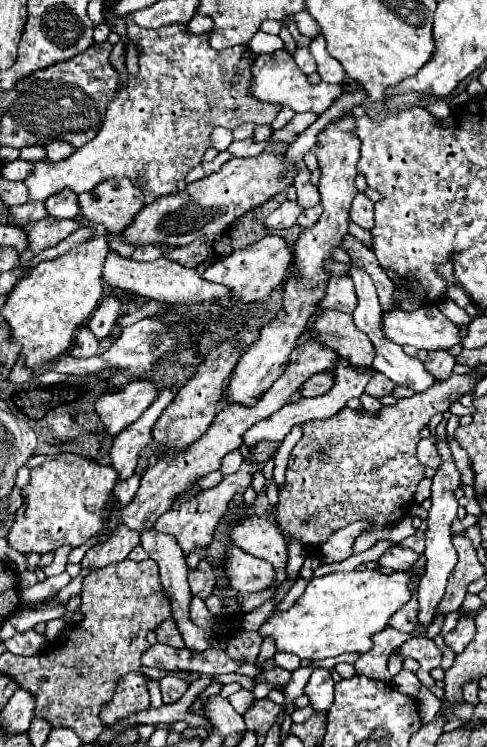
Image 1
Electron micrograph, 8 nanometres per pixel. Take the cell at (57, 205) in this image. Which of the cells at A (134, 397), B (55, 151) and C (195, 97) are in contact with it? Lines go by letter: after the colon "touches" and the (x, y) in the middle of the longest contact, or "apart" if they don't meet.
A: apart
B: apart
C: touches (61, 191)

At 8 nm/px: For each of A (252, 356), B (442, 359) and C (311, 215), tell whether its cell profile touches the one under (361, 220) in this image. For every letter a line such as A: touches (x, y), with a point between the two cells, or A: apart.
A: touches (350, 206)
B: apart
C: apart

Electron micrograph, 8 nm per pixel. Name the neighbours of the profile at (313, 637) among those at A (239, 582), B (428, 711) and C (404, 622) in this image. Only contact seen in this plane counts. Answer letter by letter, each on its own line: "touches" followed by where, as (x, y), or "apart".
A: apart
B: apart
C: touches (401, 607)

